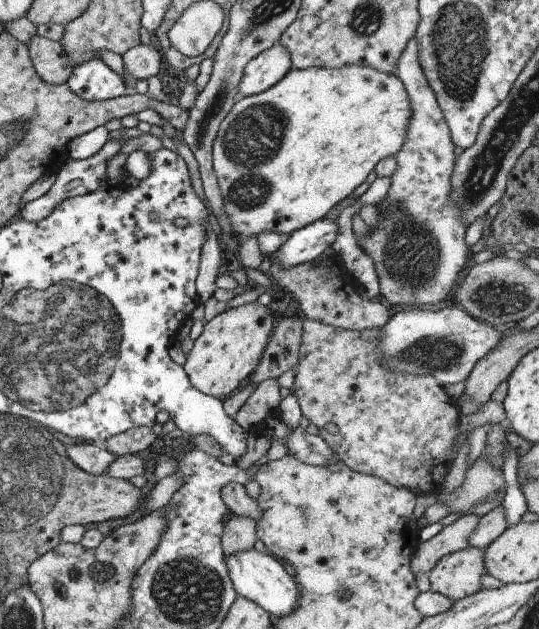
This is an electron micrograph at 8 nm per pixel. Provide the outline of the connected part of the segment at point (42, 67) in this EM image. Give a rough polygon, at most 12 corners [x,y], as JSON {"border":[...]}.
{"border":[[37,34],[27,47],[44,83],[68,82],[75,65],[59,42]]}

